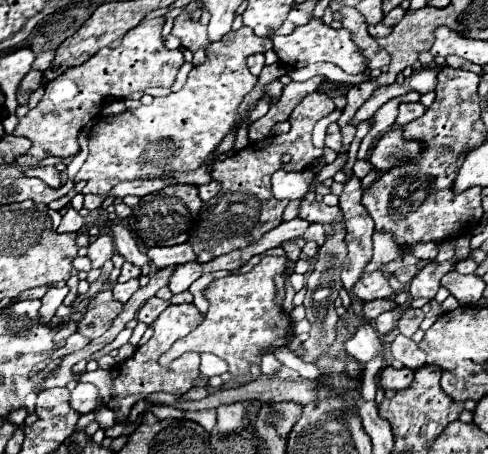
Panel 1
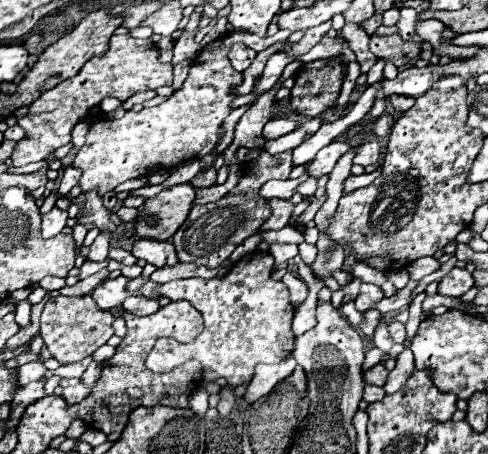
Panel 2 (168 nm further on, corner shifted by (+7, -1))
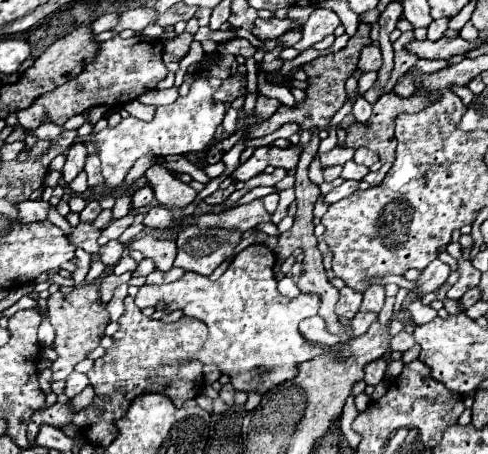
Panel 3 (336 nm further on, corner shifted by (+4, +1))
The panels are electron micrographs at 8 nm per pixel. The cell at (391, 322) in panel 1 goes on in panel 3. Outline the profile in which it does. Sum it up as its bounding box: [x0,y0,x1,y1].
[350,313,376,335]

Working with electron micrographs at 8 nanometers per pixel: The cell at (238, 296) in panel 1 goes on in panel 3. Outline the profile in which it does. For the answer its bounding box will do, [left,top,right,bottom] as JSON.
[134,243,322,395]

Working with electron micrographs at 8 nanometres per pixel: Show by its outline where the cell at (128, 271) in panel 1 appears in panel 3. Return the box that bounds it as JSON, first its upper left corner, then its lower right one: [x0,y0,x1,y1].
[98,241,124,267]

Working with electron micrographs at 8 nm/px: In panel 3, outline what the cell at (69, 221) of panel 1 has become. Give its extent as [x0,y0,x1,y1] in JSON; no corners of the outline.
[16,199,50,223]

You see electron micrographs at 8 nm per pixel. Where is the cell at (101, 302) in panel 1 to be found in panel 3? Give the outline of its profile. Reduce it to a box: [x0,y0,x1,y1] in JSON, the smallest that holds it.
[48,283,110,383]

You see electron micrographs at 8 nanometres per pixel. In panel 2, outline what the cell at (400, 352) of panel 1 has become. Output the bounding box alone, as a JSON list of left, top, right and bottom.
[373,323,393,353]

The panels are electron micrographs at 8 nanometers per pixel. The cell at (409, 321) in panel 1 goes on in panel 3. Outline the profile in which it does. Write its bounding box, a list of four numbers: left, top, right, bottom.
[390,331,414,351]

